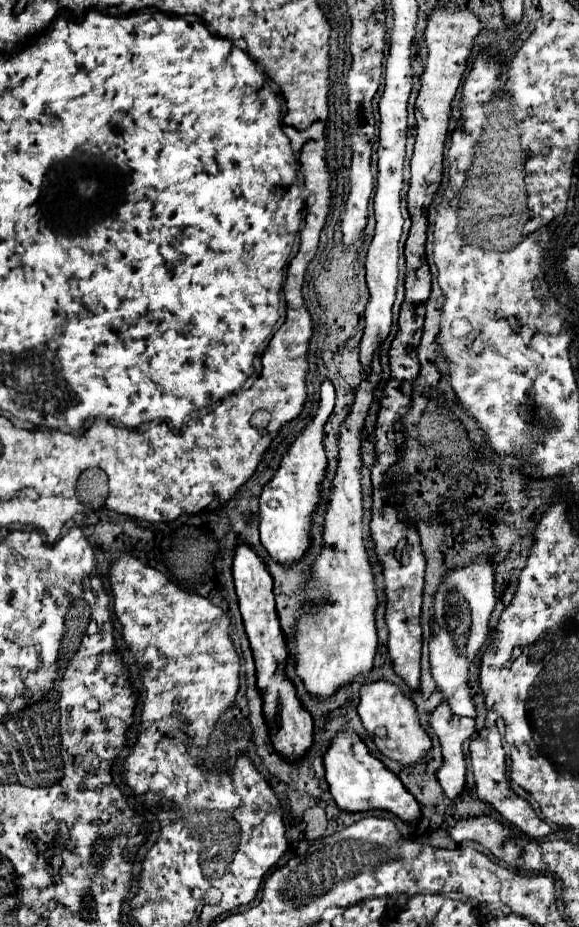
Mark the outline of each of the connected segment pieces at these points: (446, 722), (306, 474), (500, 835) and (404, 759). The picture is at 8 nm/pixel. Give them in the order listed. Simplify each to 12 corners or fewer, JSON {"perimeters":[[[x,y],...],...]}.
{"perimeters":[[[441,702],[431,726],[443,748],[437,780],[449,800],[465,784],[463,742],[475,720]],[[335,390],[263,488],[261,544],[283,568],[311,546]],[[491,816],[463,818],[449,834],[513,866],[513,830]],[[387,680],[363,684],[357,712],[375,746],[401,764],[431,738],[415,702]]]}

